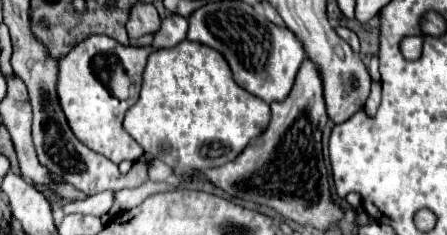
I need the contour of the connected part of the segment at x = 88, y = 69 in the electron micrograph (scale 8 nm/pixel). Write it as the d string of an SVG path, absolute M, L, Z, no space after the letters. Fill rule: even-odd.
M92 35L88 39L84 39L82 43L78 43L68 55L64 55L60 59L60 73L58 73L58 97L60 97L60 105L62 111L68 119L68 125L72 129L72 133L92 151L108 157L114 163L122 163L122 161L138 161L144 151L140 149L140 145L124 131L122 127L122 119L128 107L132 107L138 101L138 91L140 91L140 83L142 83L142 73L146 67L146 59L152 53L152 47L138 47L138 45L120 45L118 41L114 41L112 37L106 35ZM122 67L130 79L132 79L132 87L130 87L130 97L120 101L112 95L110 91L110 77L114 73L114 69Z

